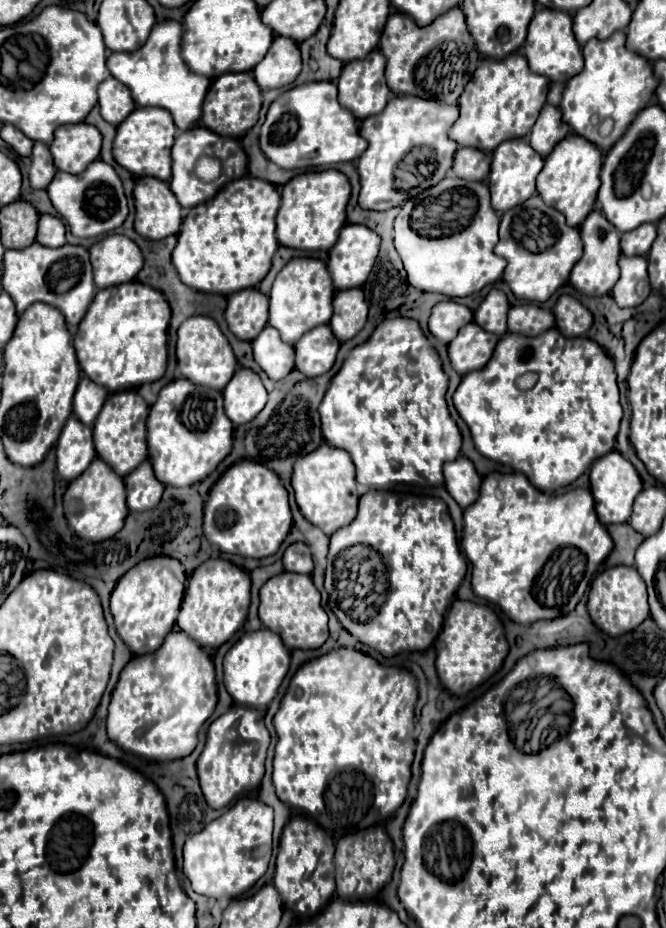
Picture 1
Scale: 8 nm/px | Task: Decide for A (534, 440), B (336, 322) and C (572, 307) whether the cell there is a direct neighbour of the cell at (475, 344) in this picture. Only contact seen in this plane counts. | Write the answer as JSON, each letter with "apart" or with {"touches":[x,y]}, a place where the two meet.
{"A":{"touches":[486,362]},"B":"apart","C":"apart"}

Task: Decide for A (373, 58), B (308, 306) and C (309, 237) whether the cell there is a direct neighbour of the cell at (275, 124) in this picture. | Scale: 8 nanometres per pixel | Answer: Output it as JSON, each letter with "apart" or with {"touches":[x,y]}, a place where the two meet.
{"A":{"touches":[342,106]},"B":"apart","C":{"touches":[317,168]}}

